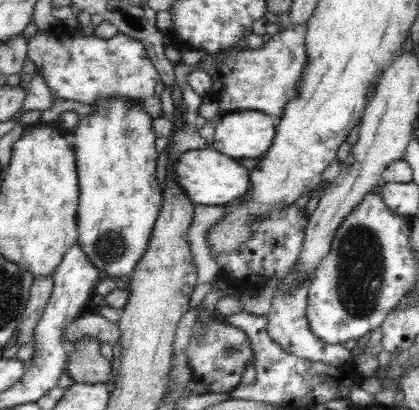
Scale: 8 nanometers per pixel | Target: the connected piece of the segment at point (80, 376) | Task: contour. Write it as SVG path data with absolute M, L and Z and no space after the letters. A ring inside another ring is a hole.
M81 337L73 343L73 348L67 351L67 365L65 370L69 372L69 376L77 383L107 383L111 379L111 373L113 373L112 363L107 361L105 357L99 352L101 341L97 341L94 337Z

